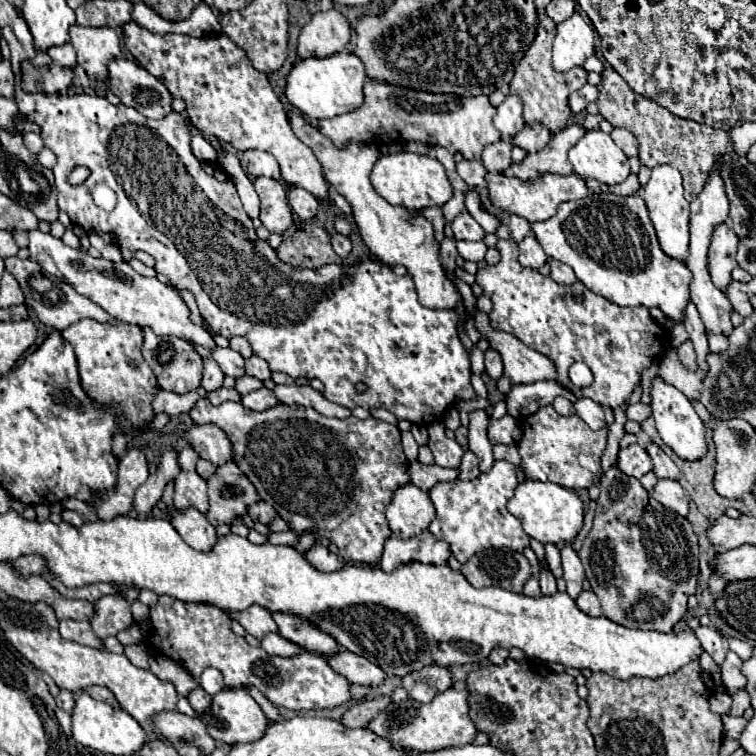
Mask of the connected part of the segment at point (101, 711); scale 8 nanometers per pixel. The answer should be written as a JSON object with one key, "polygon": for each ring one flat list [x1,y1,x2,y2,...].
{"polygon":[[81,691,73,709,73,739,105,755,133,755,145,743,147,735,141,725,131,715,127,715,127,711,115,709,103,701,95,701,85,691]]}

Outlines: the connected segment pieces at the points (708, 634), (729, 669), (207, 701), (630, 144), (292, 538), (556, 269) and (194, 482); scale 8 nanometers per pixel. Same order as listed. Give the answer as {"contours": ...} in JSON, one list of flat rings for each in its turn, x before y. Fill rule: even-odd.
{"contours":[[[697,627,695,631,695,637,701,641,701,647,715,659,715,663,723,663,723,659,725,659,725,647,723,647,723,639,721,639,721,635,715,631,715,629,711,629,711,627]],[[729,651,725,663,721,665,721,681,727,687,729,695,735,693,737,689,745,687,745,683,747,683,747,679,741,675,741,663,743,661,733,651]],[[197,687,197,689,189,691,187,699,189,699,189,703,193,705,193,709,195,709,197,713,207,711,207,707,211,705,211,695,209,695,209,693,205,693,201,687]],[[615,127,615,129,611,131,611,139,615,141,615,145,617,145,619,149,623,149,623,153,625,153,627,157,637,155,637,139,635,139,635,135,633,135,631,131,621,129,621,127]],[[289,530,285,532,270,532,267,536,267,540,275,545,289,545,294,547,299,539,299,535]],[[551,261,551,279,555,279,557,283,563,283,563,285,571,285,577,281,573,269,561,261]],[[181,471,175,477,175,509,195,507,201,513,209,509,207,499,207,481,195,471]]]}

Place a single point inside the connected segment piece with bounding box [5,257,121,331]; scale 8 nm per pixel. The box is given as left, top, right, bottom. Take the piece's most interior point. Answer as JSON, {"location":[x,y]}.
{"location":[56,303]}

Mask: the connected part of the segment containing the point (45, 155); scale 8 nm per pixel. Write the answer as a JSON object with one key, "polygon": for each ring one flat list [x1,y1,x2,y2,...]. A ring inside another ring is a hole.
{"polygon":[[43,147,43,149,37,153,37,159,39,159,41,165,45,165,48,169,53,169,55,163,57,163,57,155,55,155,51,149,47,149,47,147]]}

